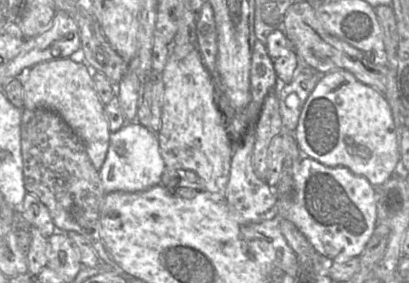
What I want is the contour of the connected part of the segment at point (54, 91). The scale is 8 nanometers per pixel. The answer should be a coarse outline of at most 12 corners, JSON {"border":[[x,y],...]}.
{"border":[[39,63],[24,76],[24,108],[55,111],[93,166],[110,130],[86,63]]}

